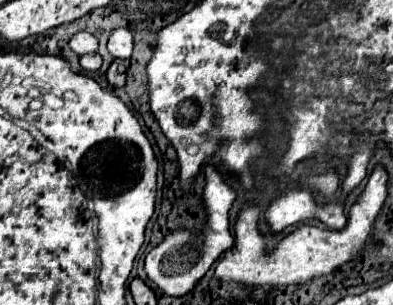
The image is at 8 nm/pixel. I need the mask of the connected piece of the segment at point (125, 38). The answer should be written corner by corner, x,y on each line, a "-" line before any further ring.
116,28
110,34
108,50
114,58
130,58
132,54
132,34
128,28

